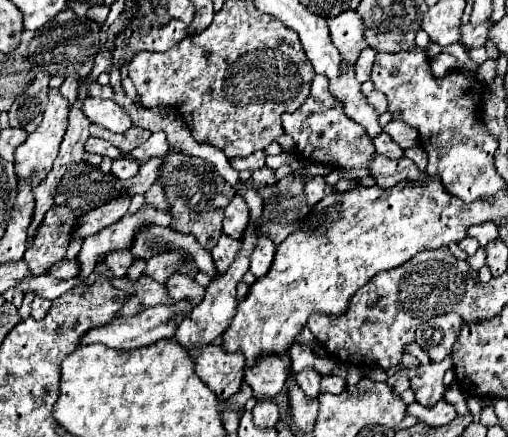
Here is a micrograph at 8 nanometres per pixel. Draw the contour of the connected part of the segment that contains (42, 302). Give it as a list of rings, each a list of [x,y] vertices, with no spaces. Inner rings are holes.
[[[35,297],[35,299],[33,299],[33,303],[31,303],[31,317],[33,317],[33,319],[37,319],[37,321],[39,321],[39,319],[43,319],[49,307],[51,307],[51,301],[49,301],[49,299]]]

